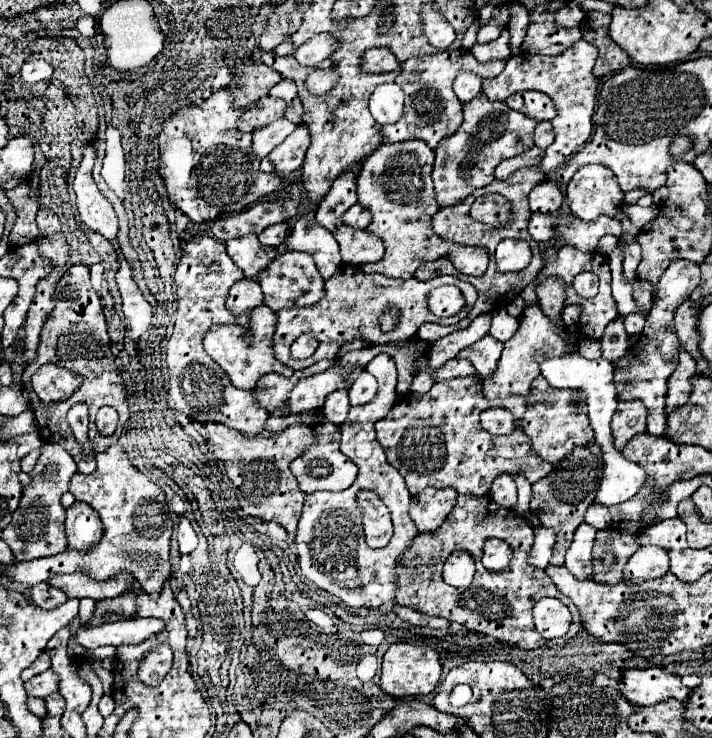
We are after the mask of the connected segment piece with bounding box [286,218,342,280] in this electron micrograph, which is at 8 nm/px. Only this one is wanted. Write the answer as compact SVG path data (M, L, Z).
M300 218L294 224L294 228L288 236L286 248L308 252L314 258L316 268L324 280L332 278L336 274L338 266L342 264L338 242L336 242L334 234L330 230L326 230L324 226L316 224L314 218Z

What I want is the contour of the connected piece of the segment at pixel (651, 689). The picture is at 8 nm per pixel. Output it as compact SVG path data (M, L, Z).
M650 666L646 670L626 670L618 690L626 696L626 700L640 706L654 706L668 698L688 702L690 698L690 690L682 686L680 676L668 674L662 666Z

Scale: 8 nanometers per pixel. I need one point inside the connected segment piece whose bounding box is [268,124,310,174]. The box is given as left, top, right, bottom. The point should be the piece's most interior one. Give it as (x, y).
(287, 157)

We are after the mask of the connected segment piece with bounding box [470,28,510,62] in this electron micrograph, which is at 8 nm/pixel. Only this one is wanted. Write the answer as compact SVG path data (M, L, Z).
M504 28L502 34L500 34L500 38L496 38L496 40L490 42L490 44L474 44L474 46L470 48L470 52L472 52L472 54L476 56L476 60L480 60L480 62L488 62L494 59L507 60L508 56L510 56L508 38L510 38L508 28Z

